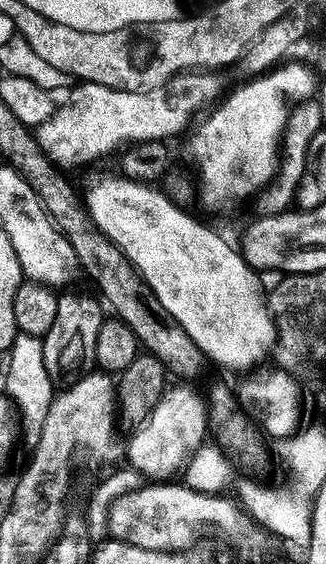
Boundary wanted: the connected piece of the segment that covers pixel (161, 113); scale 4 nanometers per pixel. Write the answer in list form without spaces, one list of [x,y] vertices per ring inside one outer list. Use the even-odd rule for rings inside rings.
[[[183,72],[168,79],[163,89],[148,92],[128,92],[82,82],[69,91],[68,106],[63,110],[61,107],[47,122],[37,126],[38,143],[54,163],[59,163],[61,158],[102,158],[131,142],[170,140],[196,110],[210,101],[213,103],[223,93],[220,75]]]

